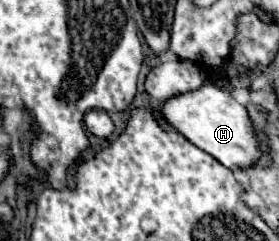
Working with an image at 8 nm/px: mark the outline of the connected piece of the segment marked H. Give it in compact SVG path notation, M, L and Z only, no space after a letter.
M205 81L205 85L187 95L175 95L163 105L163 115L179 133L183 133L193 145L215 157L229 169L249 169L261 159L261 145L257 141L255 125L245 109L225 89Z

